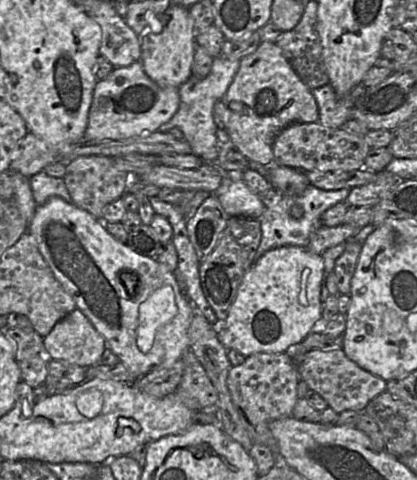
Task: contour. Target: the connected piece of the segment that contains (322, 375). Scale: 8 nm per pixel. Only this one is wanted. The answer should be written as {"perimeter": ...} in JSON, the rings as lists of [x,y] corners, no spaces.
{"perimeter":[[[311,349],[296,360],[300,380],[317,392],[337,414],[353,410],[363,412],[367,404],[386,391],[386,381],[359,367],[342,349]]]}

